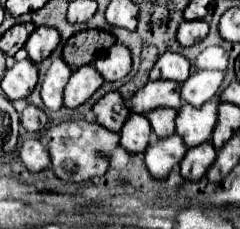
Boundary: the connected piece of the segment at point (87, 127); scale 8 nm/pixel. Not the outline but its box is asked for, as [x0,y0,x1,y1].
[44,120,120,182]

